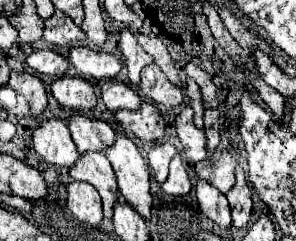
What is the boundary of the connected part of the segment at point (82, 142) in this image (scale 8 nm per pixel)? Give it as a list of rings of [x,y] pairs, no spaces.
[[[74,112],[70,118],[66,118],[66,126],[70,128],[72,140],[80,154],[90,150],[102,152],[104,146],[114,142],[114,130],[100,118],[90,118],[86,114]]]

